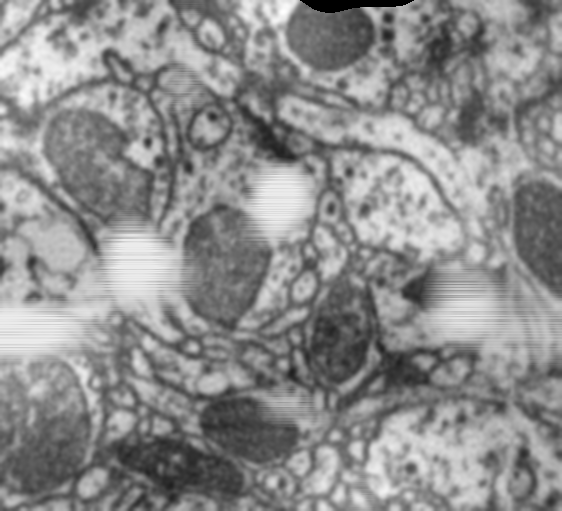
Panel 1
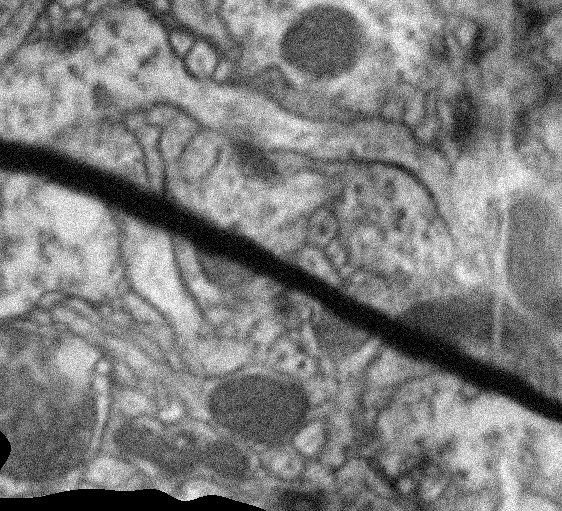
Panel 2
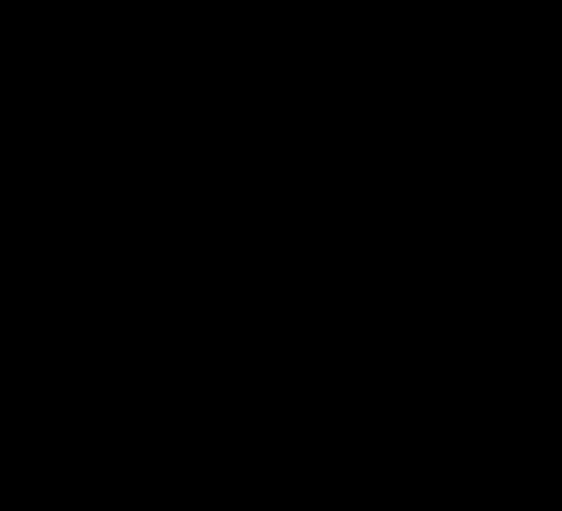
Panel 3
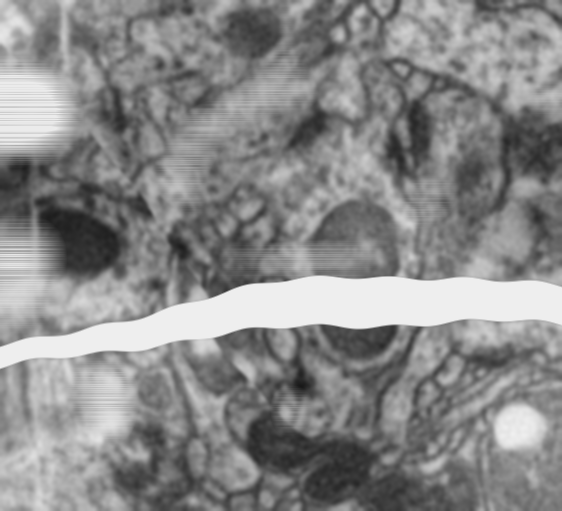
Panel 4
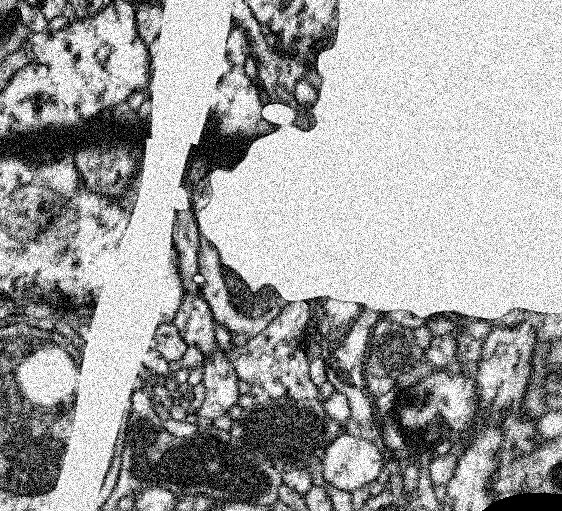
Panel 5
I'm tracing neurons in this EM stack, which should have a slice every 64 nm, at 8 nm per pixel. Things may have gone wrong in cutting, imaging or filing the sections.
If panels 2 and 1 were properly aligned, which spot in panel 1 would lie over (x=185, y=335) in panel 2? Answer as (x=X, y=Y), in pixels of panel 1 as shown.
(x=177, y=357)

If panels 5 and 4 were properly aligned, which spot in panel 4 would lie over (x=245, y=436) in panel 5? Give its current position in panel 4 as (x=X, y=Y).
(x=361, y=475)

